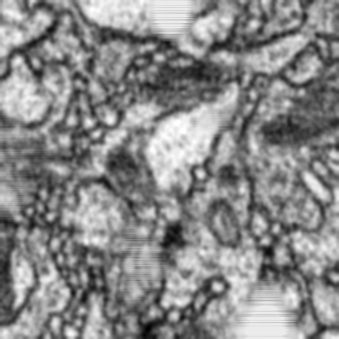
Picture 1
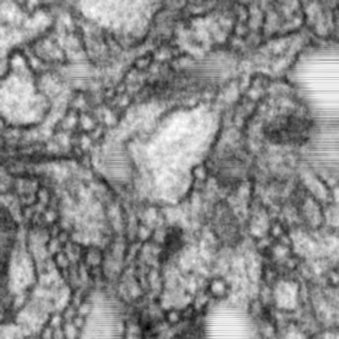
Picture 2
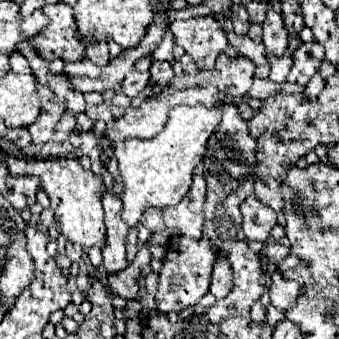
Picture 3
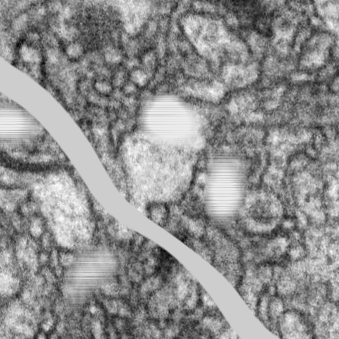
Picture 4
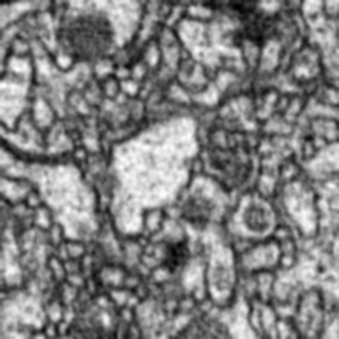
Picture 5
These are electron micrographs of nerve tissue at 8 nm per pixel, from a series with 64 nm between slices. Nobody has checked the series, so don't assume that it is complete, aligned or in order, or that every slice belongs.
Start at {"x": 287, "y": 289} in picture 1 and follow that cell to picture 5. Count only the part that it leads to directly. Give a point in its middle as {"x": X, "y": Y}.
{"x": 265, "y": 279}

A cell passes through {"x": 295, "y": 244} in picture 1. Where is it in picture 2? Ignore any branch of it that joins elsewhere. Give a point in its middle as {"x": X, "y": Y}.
{"x": 319, "y": 250}

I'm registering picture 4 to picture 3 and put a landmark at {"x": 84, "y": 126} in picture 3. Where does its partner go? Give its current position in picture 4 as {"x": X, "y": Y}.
{"x": 94, "y": 116}

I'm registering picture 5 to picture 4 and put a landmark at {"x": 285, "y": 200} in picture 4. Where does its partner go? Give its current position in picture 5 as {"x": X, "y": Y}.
{"x": 277, "y": 209}

